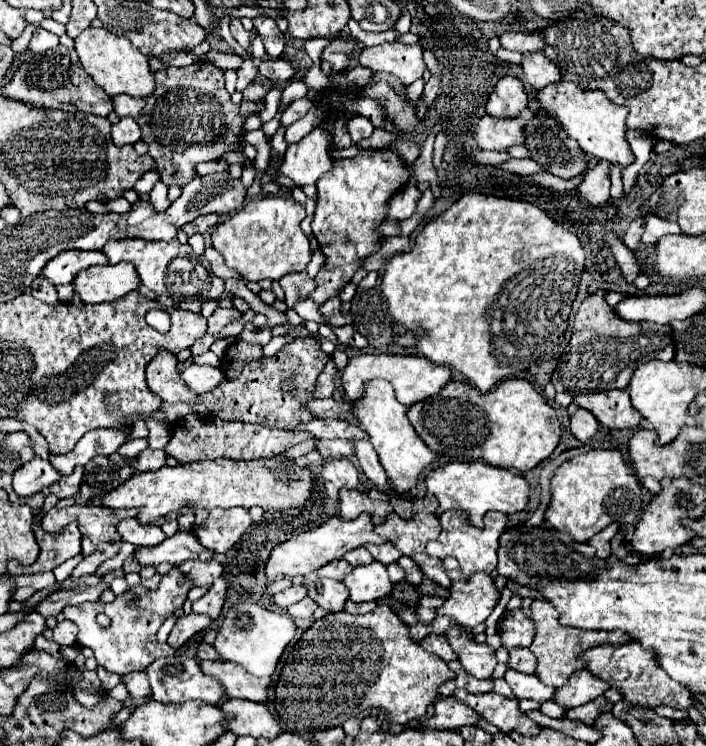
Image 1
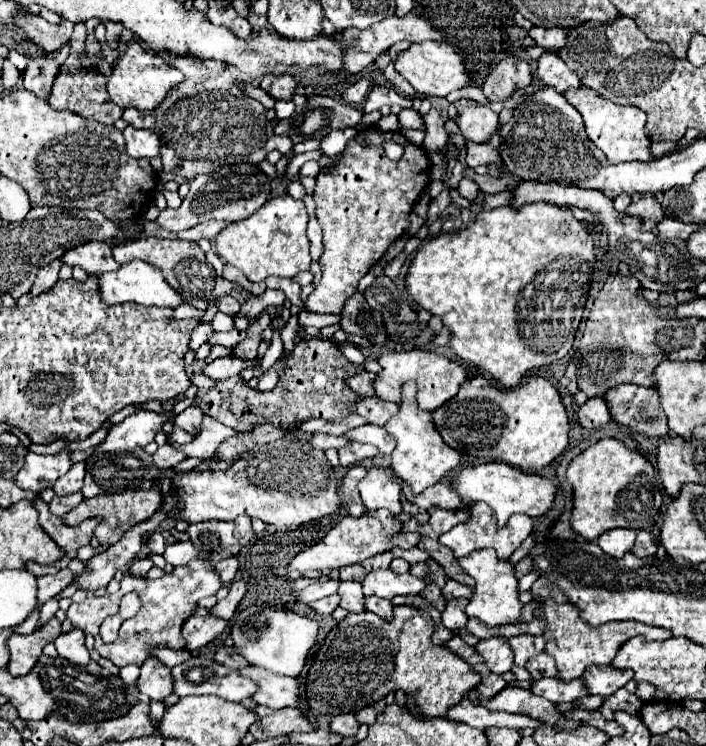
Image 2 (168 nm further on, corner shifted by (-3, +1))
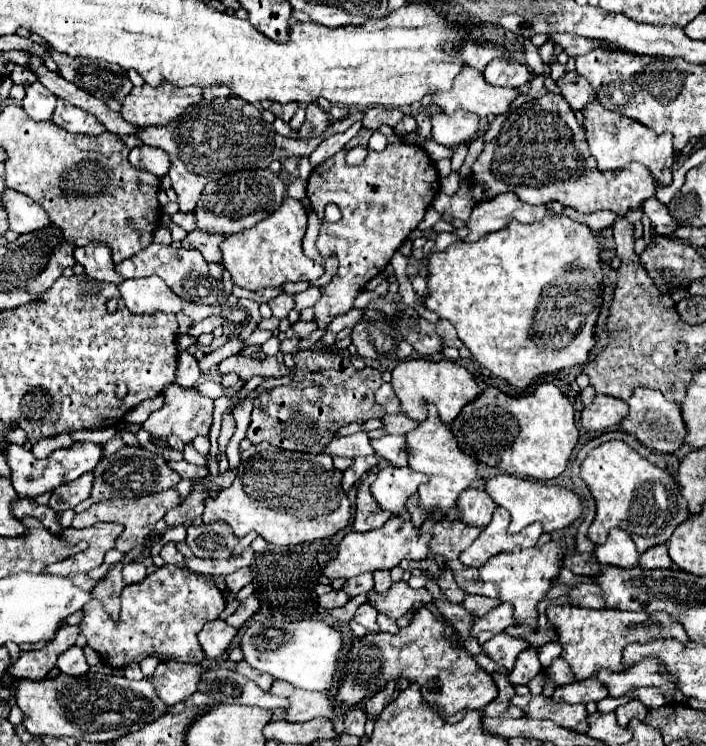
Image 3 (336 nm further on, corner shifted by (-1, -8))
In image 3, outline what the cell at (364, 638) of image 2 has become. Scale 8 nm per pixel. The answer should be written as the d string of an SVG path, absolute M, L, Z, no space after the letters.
M422 607L414 613L414 619L400 633L368 633L364 639L358 639L346 663L344 681L336 693L336 701L346 705L358 705L364 697L372 697L376 691L386 687L392 679L408 679L418 683L422 697L438 709L438 713L448 723L460 721L470 709L484 709L490 701L498 697L498 687L490 673L484 673L460 643L452 645L450 637L454 627L448 621L436 619L436 615Z

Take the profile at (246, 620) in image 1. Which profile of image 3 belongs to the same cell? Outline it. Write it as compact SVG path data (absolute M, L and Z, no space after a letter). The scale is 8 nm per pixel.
M260 611L252 621L248 621L240 649L244 661L254 669L308 691L328 691L342 665L342 633L320 619L280 621L272 619L270 613L266 615Z

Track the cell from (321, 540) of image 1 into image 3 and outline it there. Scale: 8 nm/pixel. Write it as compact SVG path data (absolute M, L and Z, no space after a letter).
M392 517L384 527L368 531L368 533L350 531L342 539L336 557L326 565L324 575L330 579L336 579L336 577L350 579L360 573L374 573L378 569L392 569L402 559L422 561L430 555L430 549L428 549L430 539L432 539L432 535L426 535L426 533L420 535L420 529L416 529L410 521L402 521L402 517Z

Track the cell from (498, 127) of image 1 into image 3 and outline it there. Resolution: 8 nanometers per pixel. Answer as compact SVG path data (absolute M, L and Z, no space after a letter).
M458 109L450 115L434 113L432 121L432 139L450 149L472 141L478 135L478 117L464 109Z

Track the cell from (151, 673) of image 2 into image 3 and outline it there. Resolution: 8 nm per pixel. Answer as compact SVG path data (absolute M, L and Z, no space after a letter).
M162 661L156 673L150 677L158 691L158 697L166 705L176 705L198 691L198 683L204 669L200 665L188 665L178 661Z

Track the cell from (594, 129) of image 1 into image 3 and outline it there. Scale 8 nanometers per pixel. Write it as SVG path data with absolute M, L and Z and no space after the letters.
M598 101L588 105L584 113L584 123L586 123L586 139L588 139L588 149L598 161L598 169L618 169L626 163L642 163L652 177L656 177L658 185L670 185L672 183L672 165L674 165L674 149L672 149L672 135L662 133L656 135L652 129L638 125L638 121L632 121L616 111L604 109Z

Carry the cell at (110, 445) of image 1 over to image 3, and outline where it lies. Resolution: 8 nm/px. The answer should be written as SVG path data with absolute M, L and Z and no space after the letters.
M176 383L168 385L168 389L164 389L164 405L162 409L154 411L148 421L142 423L142 429L146 429L152 437L170 437L176 435L184 445L192 443L194 437L198 435L210 435L210 425L212 425L212 411L214 411L214 401L200 395L194 387L180 387Z

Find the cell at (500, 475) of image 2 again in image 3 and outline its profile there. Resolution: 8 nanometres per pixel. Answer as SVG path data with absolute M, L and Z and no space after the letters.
M504 473L504 475L492 477L486 483L484 489L490 493L490 497L500 507L510 511L512 523L508 527L508 533L518 533L518 531L522 531L524 527L528 527L532 523L542 523L544 531L552 533L552 531L570 527L582 515L582 501L580 501L580 497L574 491L564 489L564 487L550 487L550 485L538 483L538 481L520 479L520 477Z

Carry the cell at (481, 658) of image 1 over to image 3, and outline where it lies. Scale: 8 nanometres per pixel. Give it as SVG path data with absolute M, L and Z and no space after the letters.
M500 633L500 635L496 635L496 637L492 637L490 641L484 643L488 657L492 657L492 661L506 667L508 671L514 667L518 653L522 653L526 647L530 647L530 645L524 639L512 637L512 635L506 635L506 633Z

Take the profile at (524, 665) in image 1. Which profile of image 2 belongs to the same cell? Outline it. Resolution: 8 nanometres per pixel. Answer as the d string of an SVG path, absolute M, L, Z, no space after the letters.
M546 652L534 656L534 660L528 660L526 668L534 680L540 680L544 676L556 676L556 664L554 664L554 660L550 660L550 656Z

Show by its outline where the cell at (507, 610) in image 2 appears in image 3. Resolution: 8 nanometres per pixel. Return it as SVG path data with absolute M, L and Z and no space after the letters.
M550 541L542 547L514 547L510 553L500 553L492 557L484 567L480 567L480 579L492 581L500 589L500 601L514 605L514 617L518 625L528 623L530 627L538 627L538 611L536 605L546 597L552 589L552 583L560 577L560 569L564 563L564 551L558 543Z

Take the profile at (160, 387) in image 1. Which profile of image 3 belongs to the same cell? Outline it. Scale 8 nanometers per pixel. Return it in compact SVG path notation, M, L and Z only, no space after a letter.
M296 351L292 359L298 363L292 381L260 393L254 401L252 423L246 433L252 443L268 441L288 451L324 453L342 425L362 425L370 417L386 415L382 405L374 401L374 393L382 385L378 369L364 367L358 371L348 357L334 351Z

